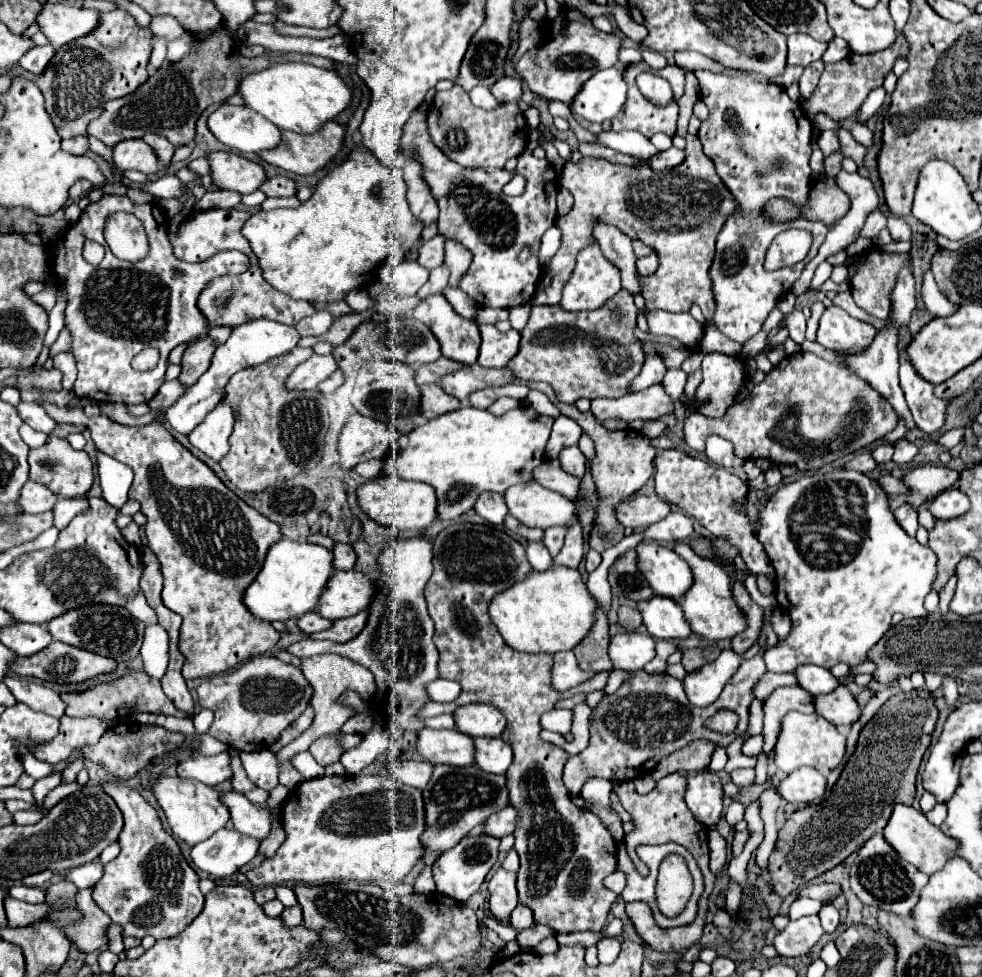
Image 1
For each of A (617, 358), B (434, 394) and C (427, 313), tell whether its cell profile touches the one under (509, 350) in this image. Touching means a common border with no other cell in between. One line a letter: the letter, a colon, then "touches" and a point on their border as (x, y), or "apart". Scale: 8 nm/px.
A: touches (514, 355)
B: apart
C: touches (478, 352)

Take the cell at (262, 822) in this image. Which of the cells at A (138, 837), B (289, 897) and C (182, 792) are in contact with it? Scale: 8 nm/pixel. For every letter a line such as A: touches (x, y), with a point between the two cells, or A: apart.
A: apart
B: apart
C: touches (225, 807)

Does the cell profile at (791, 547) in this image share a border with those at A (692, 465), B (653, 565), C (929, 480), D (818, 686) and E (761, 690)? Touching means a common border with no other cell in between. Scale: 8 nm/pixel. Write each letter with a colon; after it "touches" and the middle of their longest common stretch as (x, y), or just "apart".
A: touches (767, 557)
B: apart
C: touches (889, 504)
D: touches (811, 664)
E: touches (779, 672)

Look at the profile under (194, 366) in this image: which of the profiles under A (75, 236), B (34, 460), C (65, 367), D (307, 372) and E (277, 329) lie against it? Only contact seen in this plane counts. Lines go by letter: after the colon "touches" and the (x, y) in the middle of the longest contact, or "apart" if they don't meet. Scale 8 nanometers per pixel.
A: touches (196, 339)
B: apart
C: apart
D: apart
E: touches (208, 367)

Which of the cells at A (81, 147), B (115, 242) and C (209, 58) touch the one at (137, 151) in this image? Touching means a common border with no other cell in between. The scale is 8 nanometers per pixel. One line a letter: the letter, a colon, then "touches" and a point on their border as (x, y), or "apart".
A: apart
B: apart
C: touches (127, 139)

